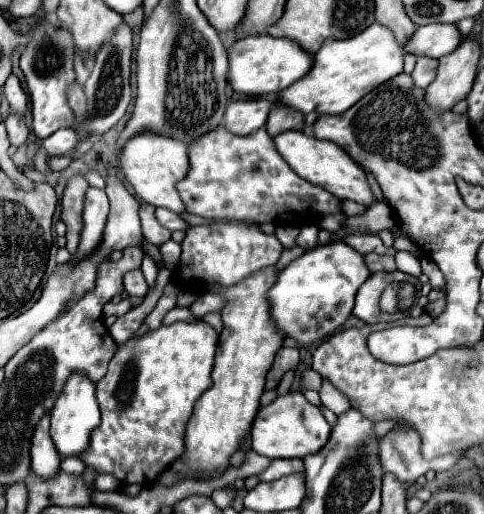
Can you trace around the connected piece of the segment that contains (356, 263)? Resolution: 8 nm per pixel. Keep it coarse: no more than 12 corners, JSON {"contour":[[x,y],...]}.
{"contour":[[333,242],[285,266],[269,290],[285,336],[309,344],[349,316],[371,272]]}

